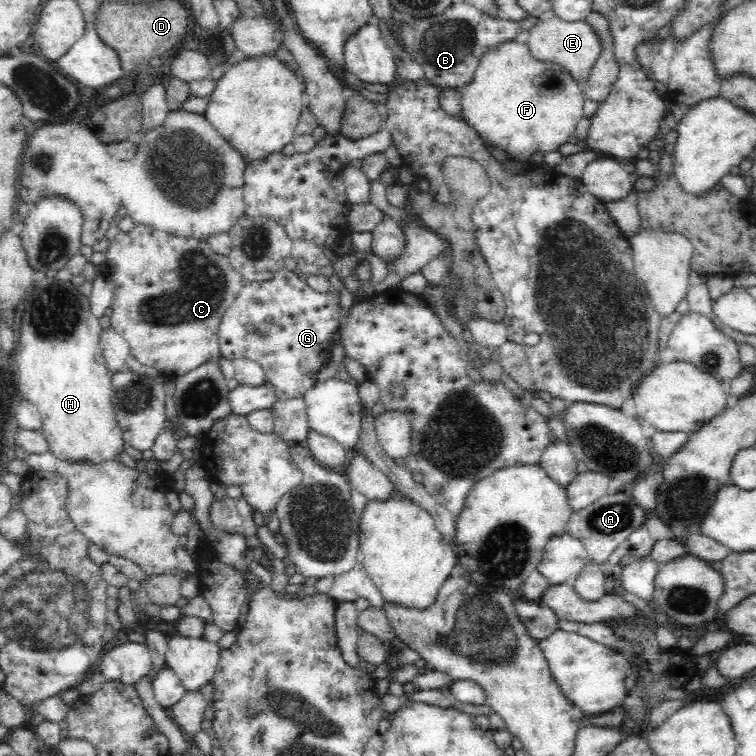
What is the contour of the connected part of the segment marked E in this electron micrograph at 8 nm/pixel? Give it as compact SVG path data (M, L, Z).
M557 16L536 23L529 30L527 45L536 60L559 64L579 83L579 86L582 86L588 80L592 67L596 64L602 50L601 40L595 35L594 29L585 20L570 23Z

